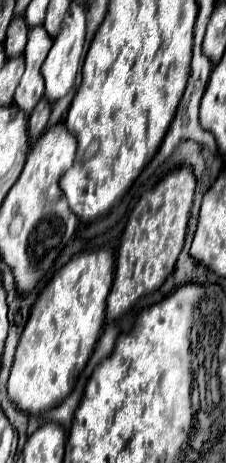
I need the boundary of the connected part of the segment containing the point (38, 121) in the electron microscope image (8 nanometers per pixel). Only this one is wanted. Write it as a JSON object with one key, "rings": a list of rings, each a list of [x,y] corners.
{"rings":[[[42,97],[36,105],[36,109],[32,111],[30,119],[28,119],[28,131],[30,131],[30,143],[34,143],[38,139],[38,135],[46,129],[46,123],[48,123],[48,117],[50,117],[50,101],[46,97]]]}

